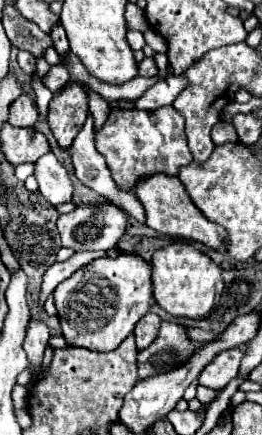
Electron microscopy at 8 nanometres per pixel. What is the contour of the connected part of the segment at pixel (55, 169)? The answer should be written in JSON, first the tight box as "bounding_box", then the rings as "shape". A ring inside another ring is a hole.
{"bounding_box":[34,151,72,207],"shape":[[[52,151],[36,161],[34,175],[38,179],[38,191],[54,207],[72,201],[72,181],[68,177],[68,171],[58,163]]]}

